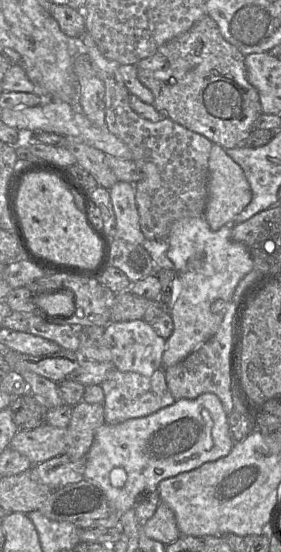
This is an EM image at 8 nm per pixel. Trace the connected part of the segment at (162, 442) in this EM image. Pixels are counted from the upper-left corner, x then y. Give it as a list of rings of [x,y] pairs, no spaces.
[[[205,393],[196,399],[176,400],[172,405],[146,417],[129,419],[118,424],[104,423],[96,430],[94,442],[86,456],[84,479],[103,491],[120,521],[121,515],[135,508],[138,500],[156,490],[161,481],[227,456],[234,444],[228,415],[221,400],[215,394]]]

